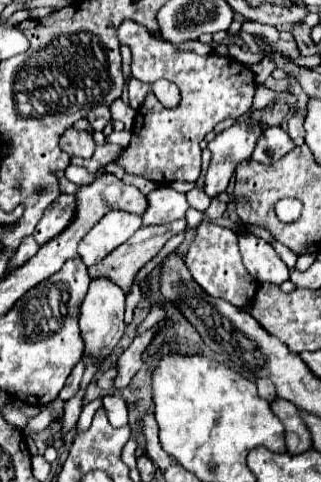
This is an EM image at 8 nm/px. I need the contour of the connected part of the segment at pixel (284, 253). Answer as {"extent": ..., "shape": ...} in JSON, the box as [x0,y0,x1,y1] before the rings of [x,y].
{"extent":[272,243,298,271],"shape":[[[272,243],[272,245],[274,245],[274,249],[278,251],[278,255],[282,257],[282,261],[288,265],[288,269],[292,271],[292,269],[294,269],[294,263],[296,263],[298,257],[296,257],[288,247],[284,247],[284,245],[280,245],[280,243]]]}

